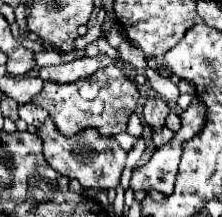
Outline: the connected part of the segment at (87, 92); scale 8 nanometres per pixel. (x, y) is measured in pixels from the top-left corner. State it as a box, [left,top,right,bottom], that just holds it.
[31,66,141,138]

